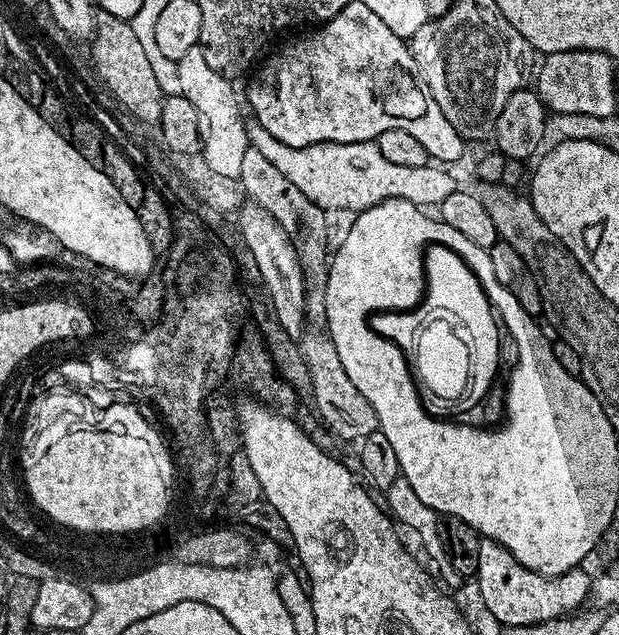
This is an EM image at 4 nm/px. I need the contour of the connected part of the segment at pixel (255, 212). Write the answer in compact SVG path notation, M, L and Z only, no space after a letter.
M247 202L237 212L238 227L242 230L242 239L246 242L245 250L254 258L258 266L262 287L270 295L276 317L280 325L293 337L303 334L302 325L307 322L305 311L305 285L301 263L288 233L281 228L265 209L253 202Z

